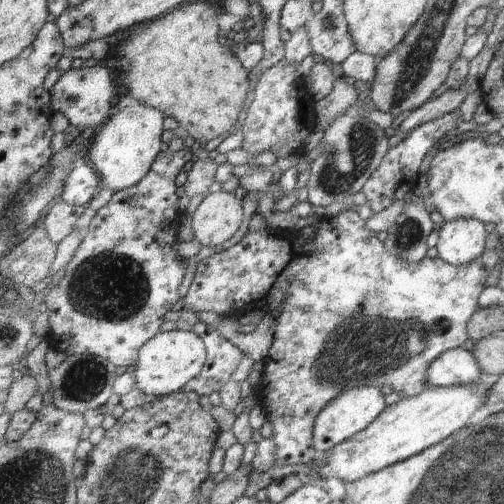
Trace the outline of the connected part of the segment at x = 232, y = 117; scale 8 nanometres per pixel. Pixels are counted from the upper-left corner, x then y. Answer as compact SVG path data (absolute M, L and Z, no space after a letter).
M197 1L196 3L184 4L179 8L172 10L167 14L167 16L163 16L163 18L157 18L157 20L153 20L151 22L151 54L141 54L139 58L137 58L137 62L135 62L135 74L133 72L127 72L127 74L131 74L131 76L125 76L125 82L123 85L125 86L129 95L135 98L139 103L156 108L160 110L166 117L174 118L179 121L181 126L181 130L184 134L188 134L193 140L199 140L201 146L205 145L206 142L209 142L211 138L217 138L217 136L225 136L227 135L227 130L231 128L231 126L239 126L237 123L238 119L241 119L244 114L242 114L243 110L243 102L245 104L245 98L247 98L247 69L243 66L243 63L237 58L235 52L230 50L230 43L228 41L224 41L219 36L219 24L214 17L216 13L216 8L211 8L205 2Z

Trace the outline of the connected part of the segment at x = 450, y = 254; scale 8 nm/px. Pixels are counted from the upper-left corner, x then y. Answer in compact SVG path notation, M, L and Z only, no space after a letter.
M475 217L446 221L439 229L437 256L459 266L476 261L485 252L487 228Z

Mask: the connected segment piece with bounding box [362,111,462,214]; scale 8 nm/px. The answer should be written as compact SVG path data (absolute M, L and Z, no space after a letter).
M453 111L444 114L443 117L437 120L430 120L417 127L405 140L401 141L401 144L390 148L381 166L371 175L362 190L367 198L367 204L375 214L381 212L381 210L387 210L397 200L404 200L406 194L413 191L413 188L419 182L419 166L427 158L429 148L433 148L435 144L438 144L439 140L446 134L451 135L455 128L462 124L459 118L461 118L461 112Z

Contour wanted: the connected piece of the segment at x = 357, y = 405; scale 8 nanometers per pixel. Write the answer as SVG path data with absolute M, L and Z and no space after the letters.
M363 385L360 387L349 387L337 398L323 407L317 415L314 426L315 448L319 452L329 452L342 442L355 437L357 433L368 429L384 413L387 408L385 395L378 386Z

